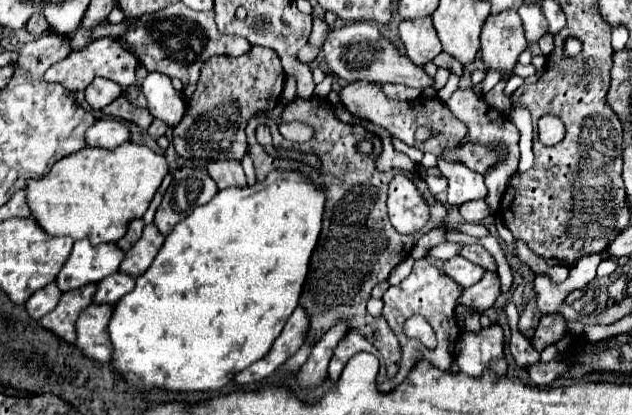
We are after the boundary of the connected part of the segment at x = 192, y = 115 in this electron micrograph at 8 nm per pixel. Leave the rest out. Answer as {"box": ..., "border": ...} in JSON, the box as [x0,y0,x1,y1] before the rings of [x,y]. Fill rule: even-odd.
{"box":[173,46,285,166],"border":[[[253,46],[245,56],[213,56],[201,68],[199,84],[193,94],[185,118],[173,128],[175,152],[193,162],[207,166],[217,160],[241,160],[247,152],[245,124],[259,110],[273,110],[281,100],[285,72],[277,52],[263,46]]]}

